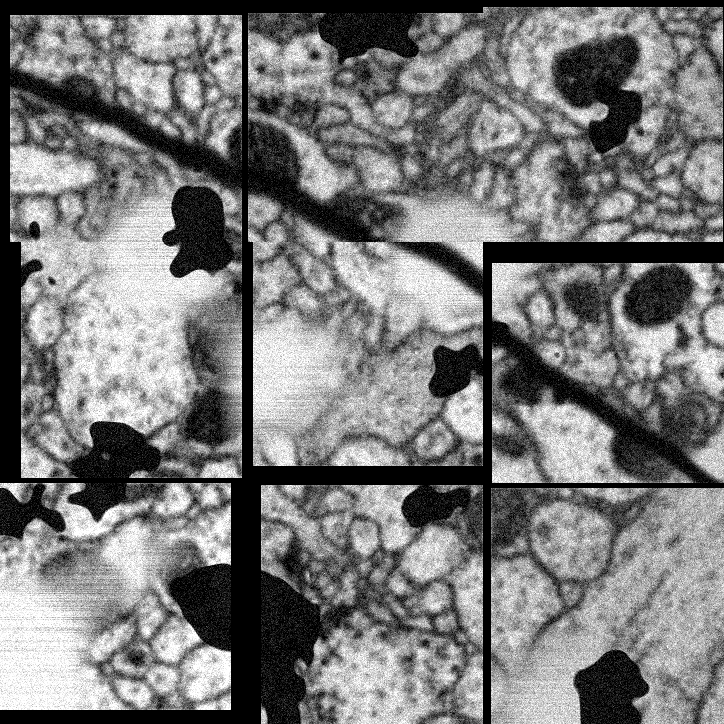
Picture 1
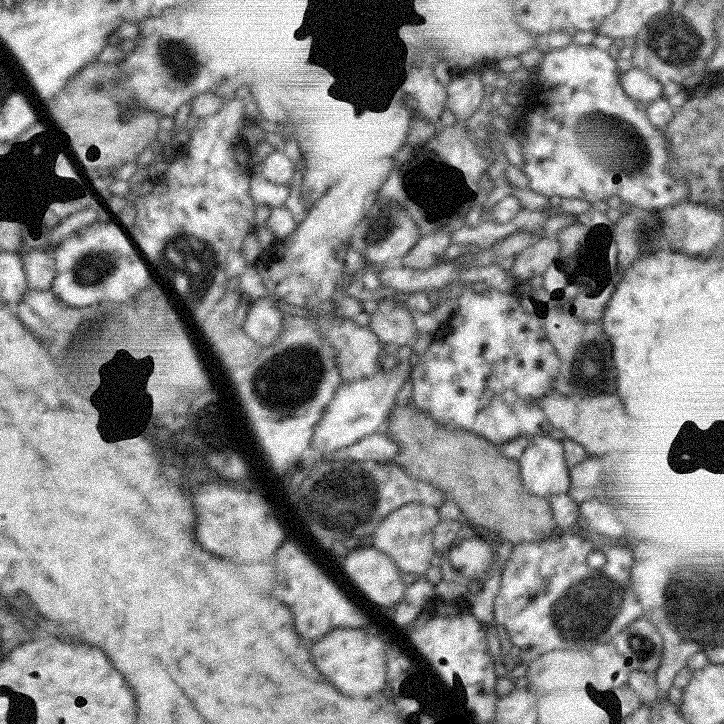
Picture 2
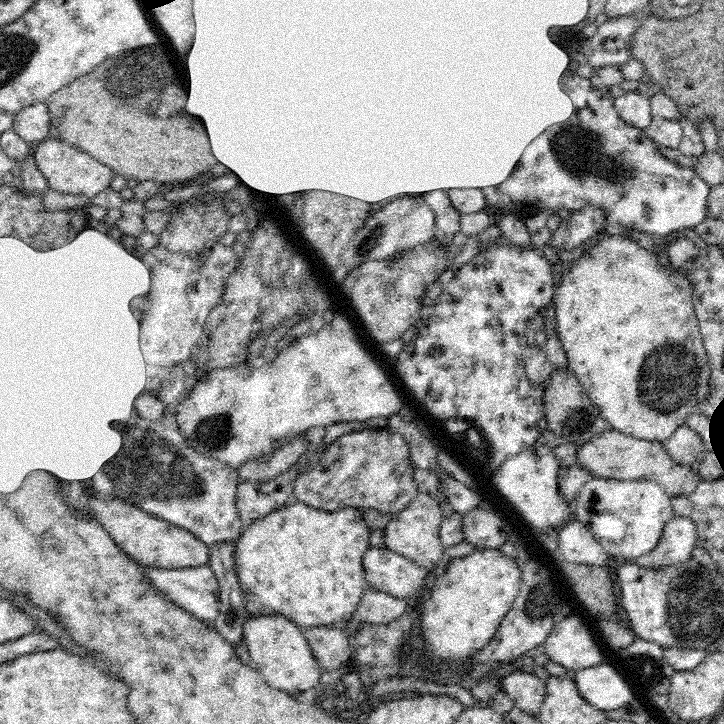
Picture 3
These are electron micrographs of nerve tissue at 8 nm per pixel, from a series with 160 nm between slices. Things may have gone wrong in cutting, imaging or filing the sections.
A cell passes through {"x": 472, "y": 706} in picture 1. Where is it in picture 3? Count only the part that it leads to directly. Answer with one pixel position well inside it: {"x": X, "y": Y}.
{"x": 278, "y": 648}

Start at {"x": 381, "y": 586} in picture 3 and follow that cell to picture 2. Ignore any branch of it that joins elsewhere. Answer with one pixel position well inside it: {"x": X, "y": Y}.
{"x": 374, "y": 579}

